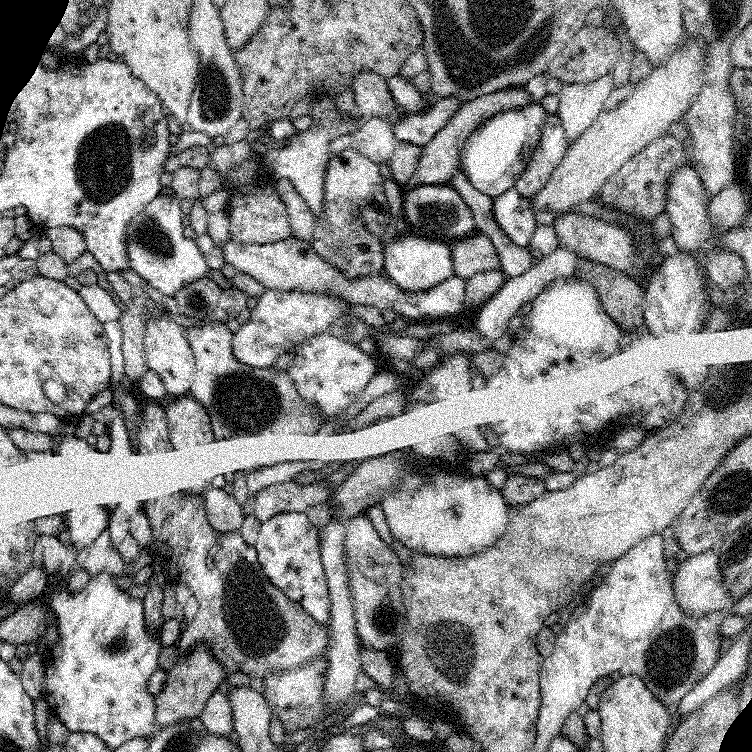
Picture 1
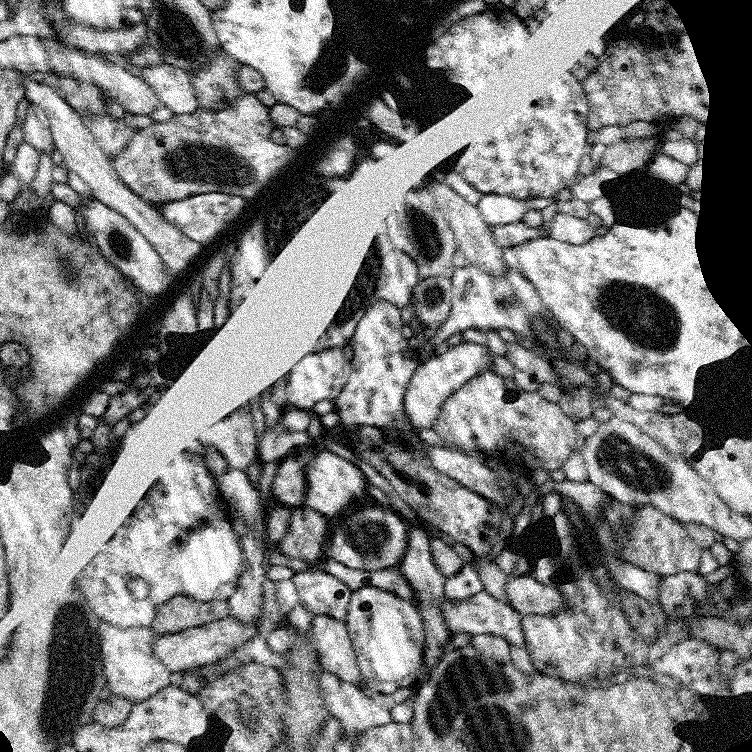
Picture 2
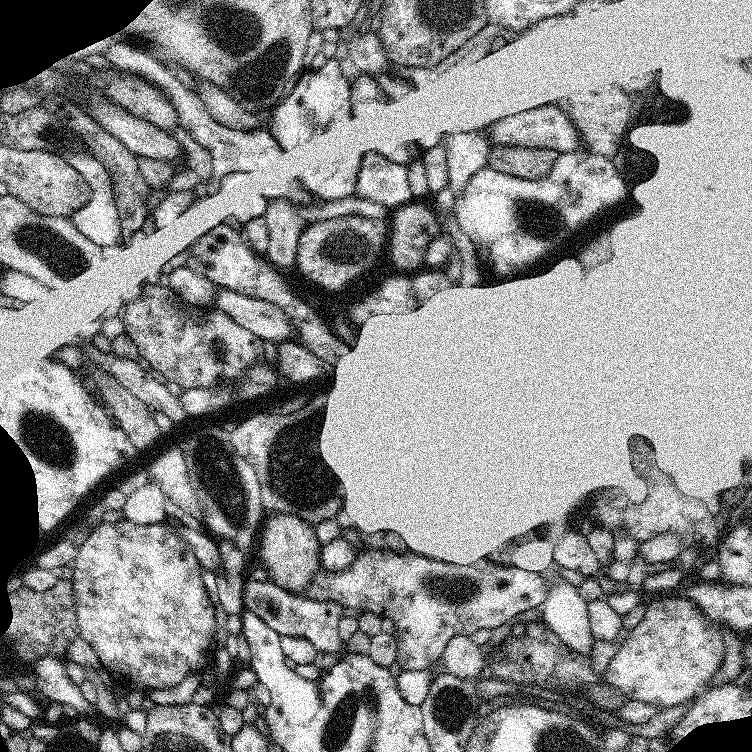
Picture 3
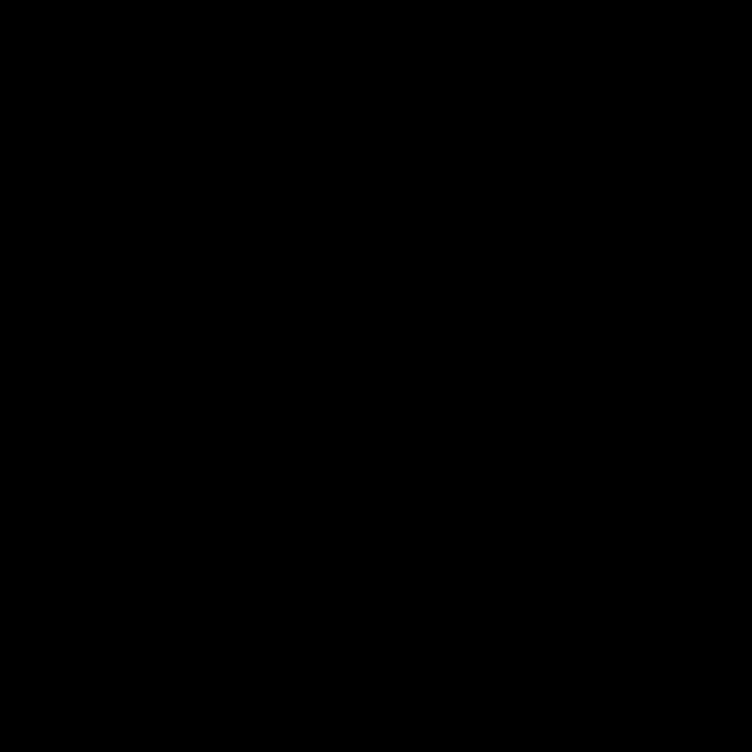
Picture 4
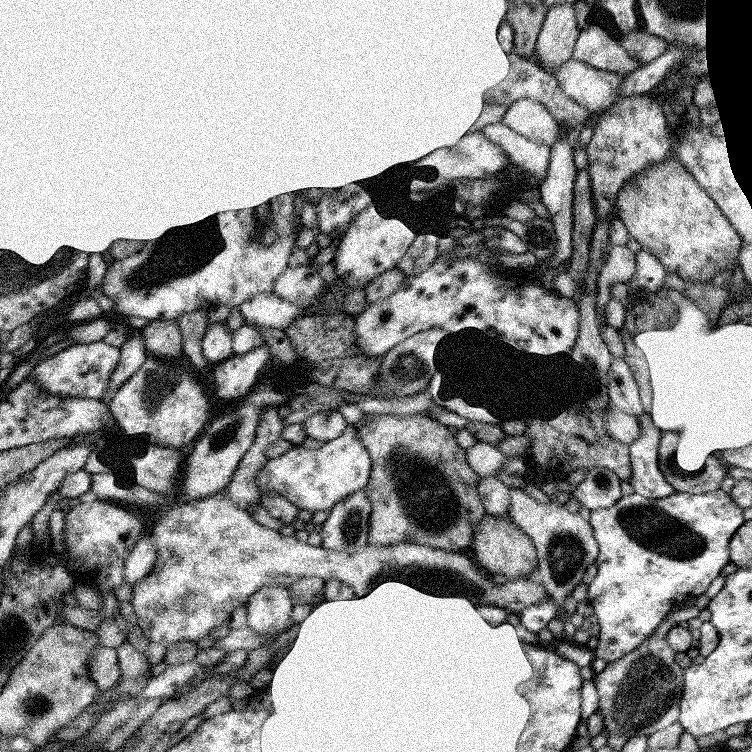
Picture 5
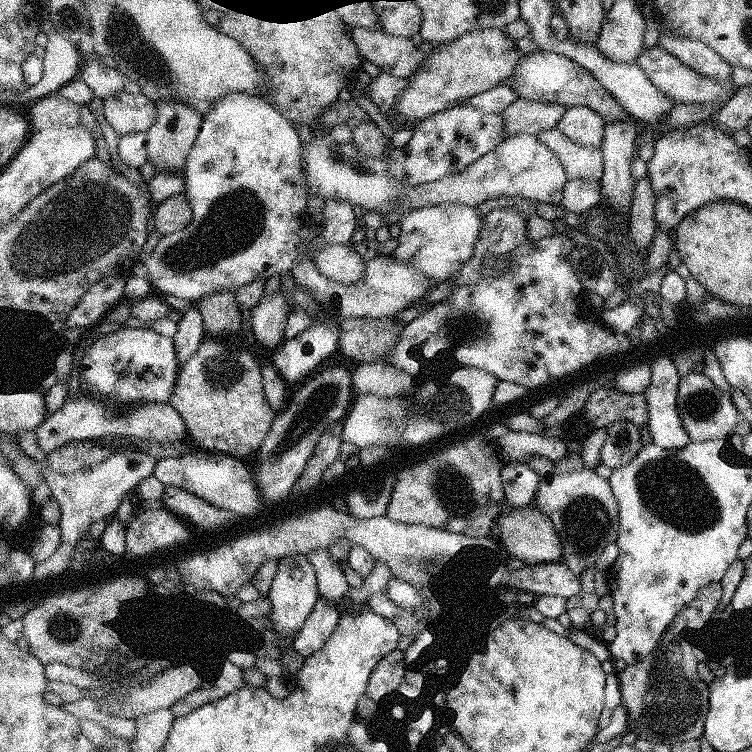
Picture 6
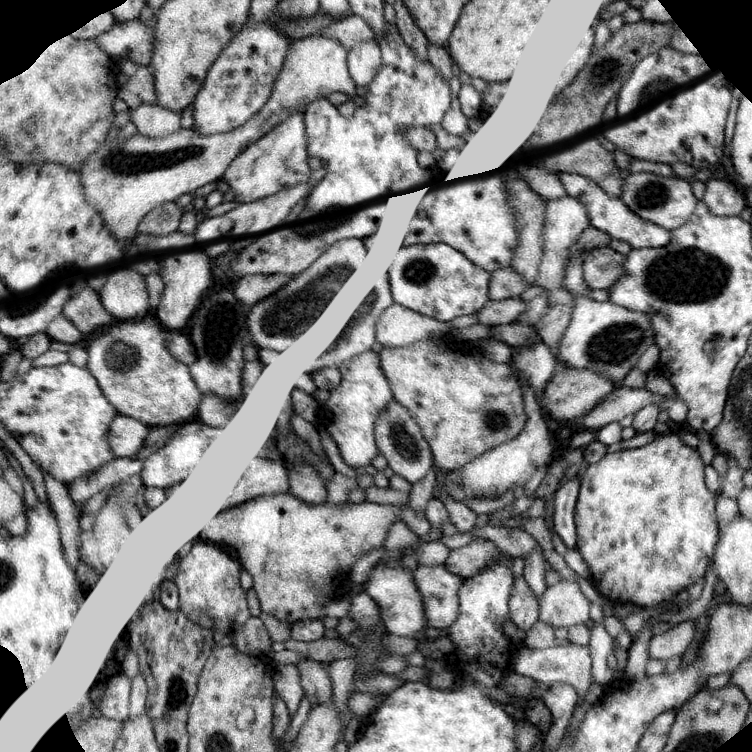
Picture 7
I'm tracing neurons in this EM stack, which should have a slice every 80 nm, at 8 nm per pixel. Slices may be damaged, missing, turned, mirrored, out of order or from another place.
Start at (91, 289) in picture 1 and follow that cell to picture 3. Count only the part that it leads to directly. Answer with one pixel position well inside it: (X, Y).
(149, 507)

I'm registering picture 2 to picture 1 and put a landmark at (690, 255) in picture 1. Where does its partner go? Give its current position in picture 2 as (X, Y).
(152, 693)

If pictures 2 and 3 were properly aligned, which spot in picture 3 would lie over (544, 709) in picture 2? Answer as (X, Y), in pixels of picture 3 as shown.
(172, 40)

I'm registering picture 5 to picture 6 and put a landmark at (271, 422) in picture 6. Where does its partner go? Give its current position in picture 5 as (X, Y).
(214, 415)

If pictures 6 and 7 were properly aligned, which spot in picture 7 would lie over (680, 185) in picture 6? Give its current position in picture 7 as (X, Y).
(430, 11)

